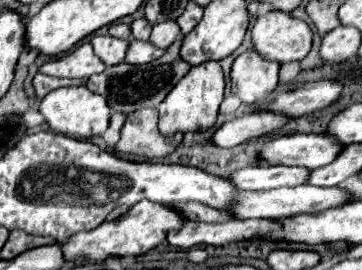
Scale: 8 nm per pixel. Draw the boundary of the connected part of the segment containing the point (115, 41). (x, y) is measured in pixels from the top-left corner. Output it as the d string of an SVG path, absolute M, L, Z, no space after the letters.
M93 36L91 38L91 46L93 52L99 56L101 62L105 62L107 66L119 64L125 58L125 50L127 50L127 40L119 40L119 38L111 38L111 36Z

